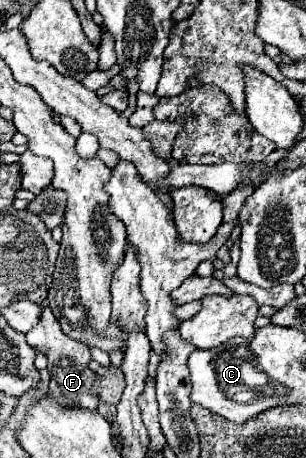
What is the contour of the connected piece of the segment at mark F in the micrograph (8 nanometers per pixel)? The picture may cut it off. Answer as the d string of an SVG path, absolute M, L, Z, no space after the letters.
M49 308L43 310L41 322L33 330L29 330L25 336L27 336L29 346L35 346L35 350L43 352L49 358L49 366L47 366L47 370L51 374L51 384L47 390L49 398L57 400L57 404L61 404L61 406L81 406L85 410L97 412L99 398L93 398L93 382L97 382L97 374L89 368L89 362L91 362L89 348L85 344L65 336L61 332L57 318L53 316L53 312Z

